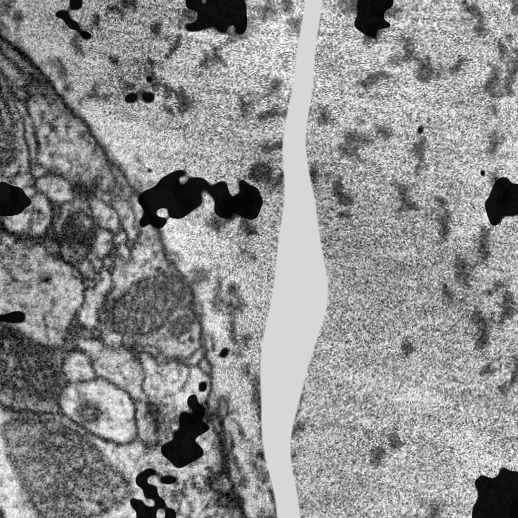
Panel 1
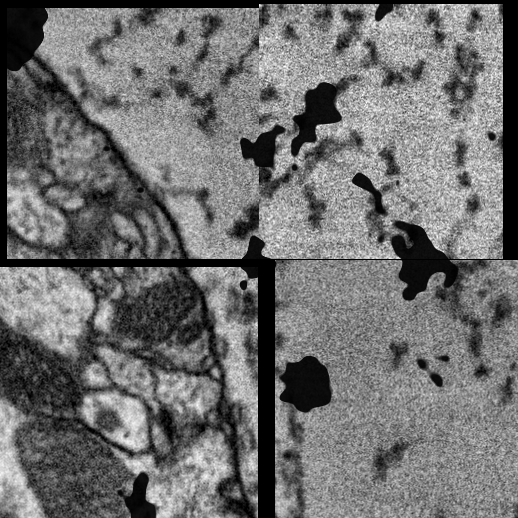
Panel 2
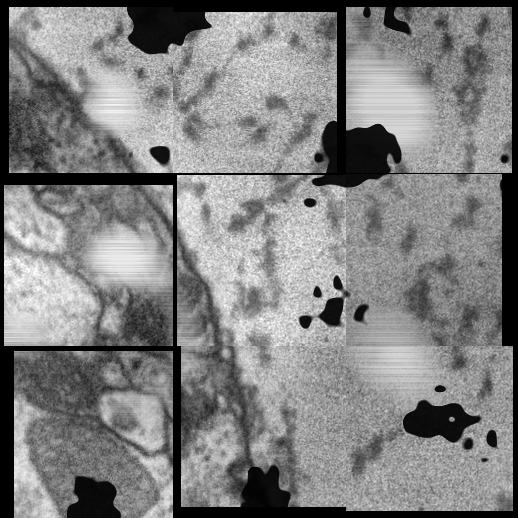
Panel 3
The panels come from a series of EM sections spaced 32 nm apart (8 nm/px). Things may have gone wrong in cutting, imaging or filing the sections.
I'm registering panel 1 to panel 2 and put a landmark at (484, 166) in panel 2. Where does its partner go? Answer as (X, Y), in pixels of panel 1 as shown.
(516, 162)

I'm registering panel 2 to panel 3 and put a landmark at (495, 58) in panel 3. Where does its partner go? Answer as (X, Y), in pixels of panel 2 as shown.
(486, 56)

